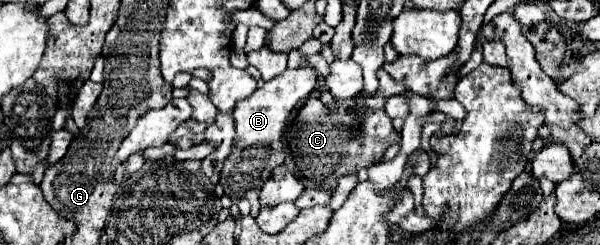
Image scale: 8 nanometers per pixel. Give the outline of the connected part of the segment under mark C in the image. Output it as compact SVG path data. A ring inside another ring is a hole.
M383 68L379 70L379 88L375 90L375 96L367 96L363 100L363 120L359 120L359 138L361 142L349 142L345 140L345 130L351 128L351 104L355 100L335 100L331 104L323 104L319 98L309 98L295 116L291 116L289 126L287 126L287 148L295 160L295 166L299 174L309 182L311 188L321 188L321 190L335 190L337 180L355 174L361 168L367 168L375 162L379 162L385 154L385 150L401 140L401 134L393 128L391 118L385 114L385 102L395 96L405 92L403 84L393 80Z

